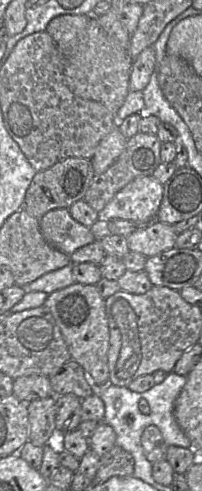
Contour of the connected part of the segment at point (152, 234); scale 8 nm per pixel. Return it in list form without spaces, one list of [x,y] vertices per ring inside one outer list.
[[[153,220],[147,227],[129,234],[126,239],[130,251],[148,258],[174,248],[177,235],[172,225]]]

